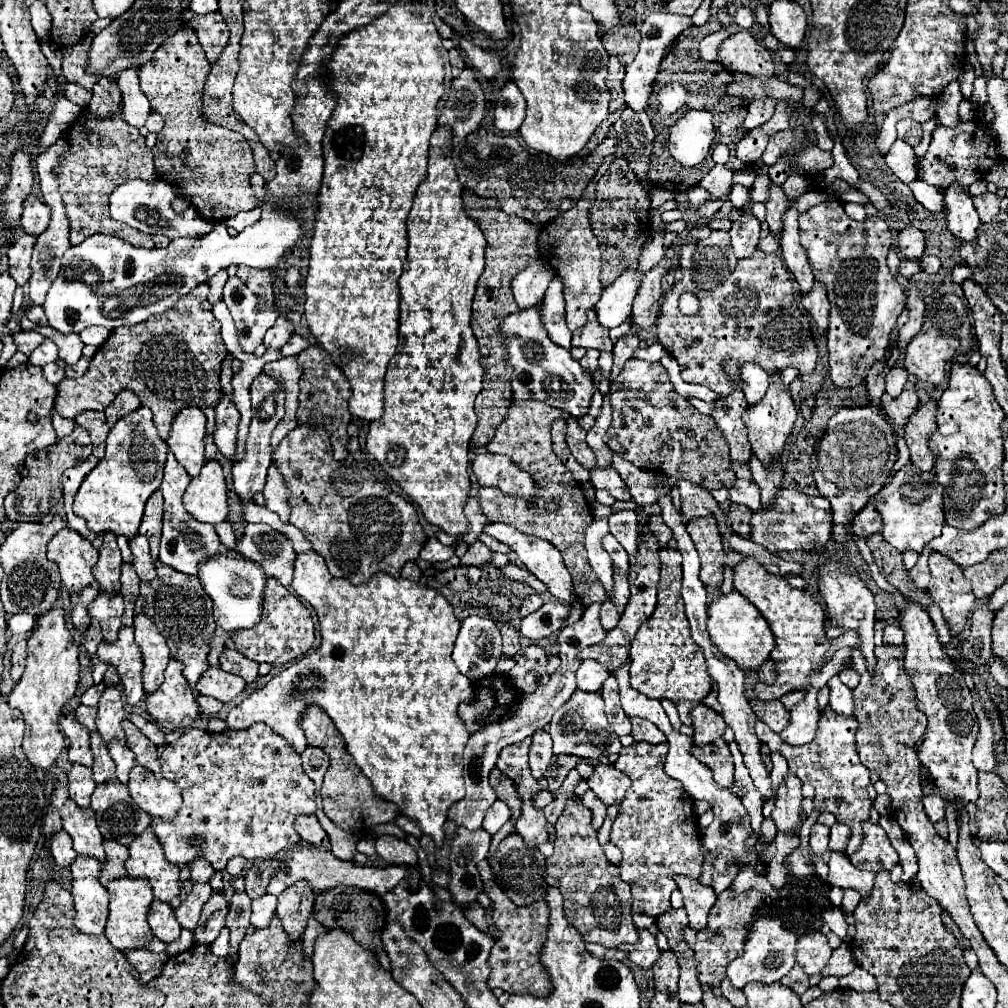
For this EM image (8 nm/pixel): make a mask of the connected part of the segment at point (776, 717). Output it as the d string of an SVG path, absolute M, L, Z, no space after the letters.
M770 700L770 728L782 732L790 722L790 712L782 706L780 700Z

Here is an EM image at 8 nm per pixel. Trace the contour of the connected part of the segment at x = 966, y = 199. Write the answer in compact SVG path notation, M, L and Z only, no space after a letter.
M954 182L946 194L946 210L948 210L948 230L960 238L962 242L974 242L978 226L982 224L978 212L972 204L972 198Z

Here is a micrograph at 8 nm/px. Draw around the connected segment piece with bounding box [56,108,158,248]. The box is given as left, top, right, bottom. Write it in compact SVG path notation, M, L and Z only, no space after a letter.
M86 108L70 124L70 128L66 130L66 138L70 146L64 152L60 166L56 166L56 174L60 178L60 194L66 208L66 216L70 220L70 242L80 244L84 238L92 236L92 226L94 226L94 234L112 234L118 238L126 238L132 246L154 248L152 236L112 220L112 216L108 214L108 196L116 186L134 178L142 178L148 182L158 178L154 172L152 150L146 146L144 136L134 126L124 122L120 110L112 118L96 118Z

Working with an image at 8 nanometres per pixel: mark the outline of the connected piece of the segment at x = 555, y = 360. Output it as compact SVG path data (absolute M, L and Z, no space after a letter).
M540 306L506 316L500 328L502 328L502 334L506 336L510 362L514 366L514 374L512 374L514 398L516 400L540 400L554 408L562 408L576 418L586 416L592 396L596 392L594 376L588 374L580 366L580 362L572 360L568 350L554 346L550 342L542 326L542 320L540 320Z

